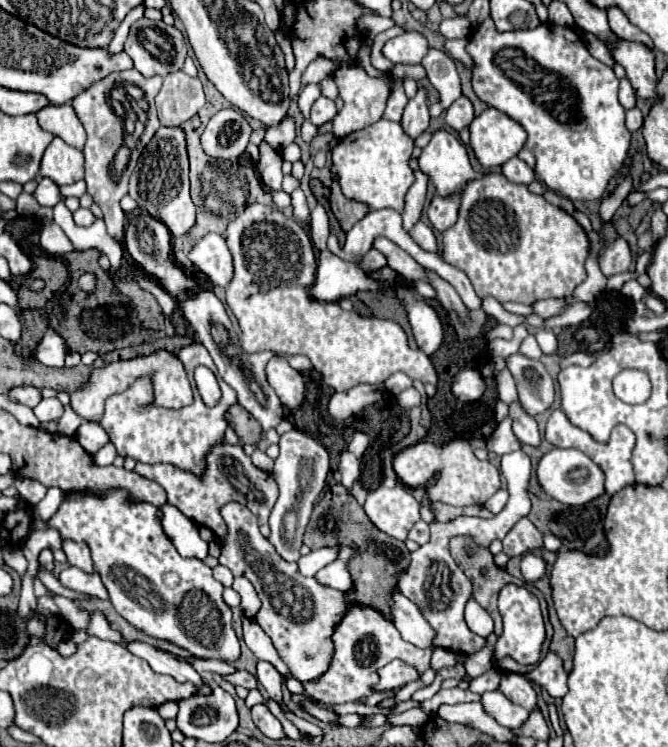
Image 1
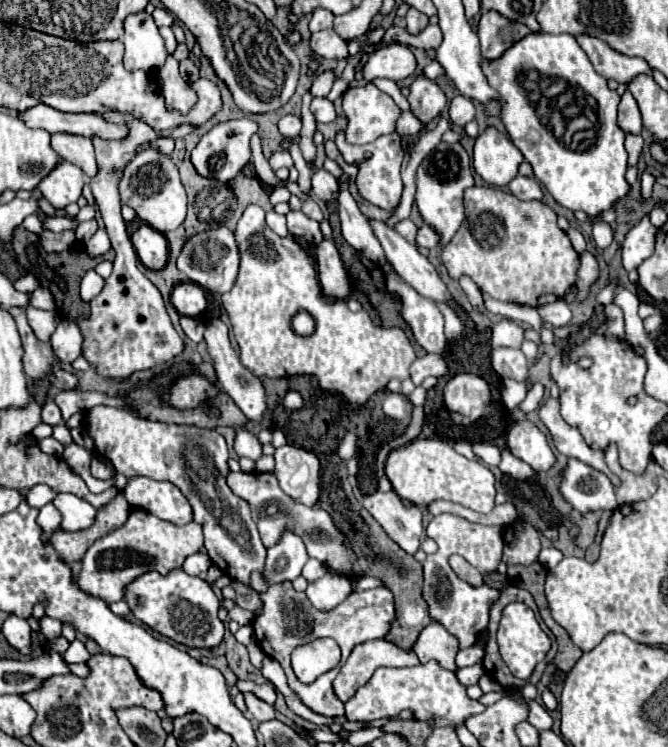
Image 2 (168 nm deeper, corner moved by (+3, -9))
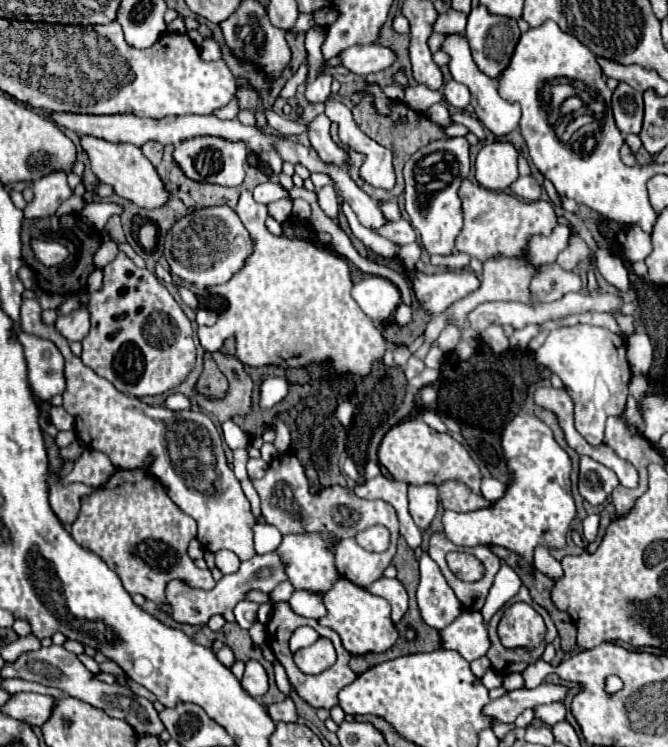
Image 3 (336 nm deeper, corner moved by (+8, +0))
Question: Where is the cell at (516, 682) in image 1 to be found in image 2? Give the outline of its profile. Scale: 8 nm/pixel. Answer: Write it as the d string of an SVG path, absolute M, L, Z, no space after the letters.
M528 700L530 704L530 714L528 714L528 722L538 728L538 730L550 730L552 728L552 716L548 714L546 708L542 708L536 700Z

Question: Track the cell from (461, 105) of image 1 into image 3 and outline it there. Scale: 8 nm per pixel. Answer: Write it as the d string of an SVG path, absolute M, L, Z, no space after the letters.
M449 81L445 83L445 101L463 111L469 105L469 89L457 81Z

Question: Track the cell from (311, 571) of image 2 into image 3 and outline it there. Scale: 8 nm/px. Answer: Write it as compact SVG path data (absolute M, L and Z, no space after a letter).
M285 535L281 545L277 547L277 553L283 555L285 561L289 561L287 577L293 583L295 589L307 589L307 591L329 591L331 585L339 579L339 573L333 565L333 555L327 551L327 541L333 541L329 535Z

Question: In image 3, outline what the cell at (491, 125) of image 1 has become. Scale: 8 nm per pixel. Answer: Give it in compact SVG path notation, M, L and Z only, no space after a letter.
M495 139L493 143L483 145L475 159L477 181L485 189L507 189L519 177L517 157L517 149L507 139Z

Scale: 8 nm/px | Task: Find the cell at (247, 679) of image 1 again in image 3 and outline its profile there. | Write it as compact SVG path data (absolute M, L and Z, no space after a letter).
M285 699L283 703L271 703L271 705L265 705L269 717L273 721L297 721L297 713L295 713L295 705L293 705L293 699Z

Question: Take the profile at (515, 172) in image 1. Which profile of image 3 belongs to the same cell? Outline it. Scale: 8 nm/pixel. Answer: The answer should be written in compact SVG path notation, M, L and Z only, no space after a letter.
M531 175L519 177L517 181L513 181L511 189L513 189L515 195L523 197L525 201L535 201L535 199L539 199L539 195L541 195L541 187L539 187L539 183L535 181L535 177L531 177Z

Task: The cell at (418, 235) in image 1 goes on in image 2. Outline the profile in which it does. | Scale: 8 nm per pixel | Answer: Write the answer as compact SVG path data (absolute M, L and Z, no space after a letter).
M406 218L406 220L398 222L398 226L394 226L394 228L396 228L396 232L398 232L398 234L402 234L402 236L404 236L408 242L414 242L418 228L414 226L414 222L412 222L410 218Z

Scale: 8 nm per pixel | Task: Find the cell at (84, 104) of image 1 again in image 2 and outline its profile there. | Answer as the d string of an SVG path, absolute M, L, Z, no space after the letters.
M106 112L102 116L108 122L126 122L130 126L128 138L120 140L120 142L92 138L100 172L90 180L90 188L92 188L94 200L98 204L100 216L106 224L108 236L112 240L112 248L116 250L114 272L106 278L104 290L96 298L90 300L88 316L78 316L78 318L62 316L62 318L76 322L78 328L82 330L82 334L84 334L82 354L88 360L88 364L96 370L96 374L110 378L110 380L128 380L138 370L150 370L160 364L172 362L176 356L180 356L184 352L184 340L172 326L172 320L166 312L160 290L138 270L138 256L136 256L136 250L126 232L126 224L120 216L118 182L120 182L122 170L134 158L134 150L142 142L156 140L156 132L148 124L136 120L130 114Z

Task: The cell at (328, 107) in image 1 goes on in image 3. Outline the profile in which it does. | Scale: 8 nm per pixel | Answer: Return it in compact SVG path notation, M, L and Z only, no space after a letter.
M319 75L313 83L307 83L307 91L305 91L307 101L325 103L331 95L331 81L333 81L331 75Z

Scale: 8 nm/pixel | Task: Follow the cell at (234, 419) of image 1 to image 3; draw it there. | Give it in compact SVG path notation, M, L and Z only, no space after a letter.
M205 353L205 365L201 377L195 383L195 393L207 399L223 399L227 395L227 389L229 389L227 377L219 371L211 353Z

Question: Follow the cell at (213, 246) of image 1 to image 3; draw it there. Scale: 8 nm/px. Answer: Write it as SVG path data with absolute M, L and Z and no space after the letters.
M227 205L193 211L177 221L165 237L165 259L169 261L171 273L201 287L227 283L245 263L249 249L249 233L237 213Z

